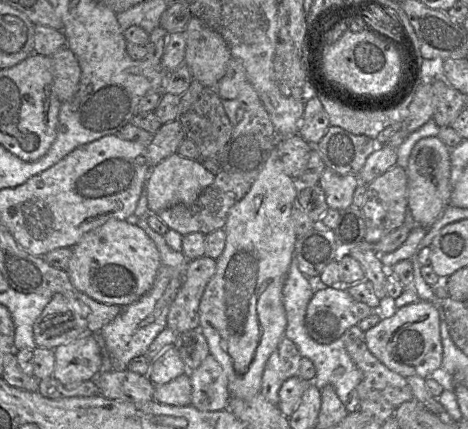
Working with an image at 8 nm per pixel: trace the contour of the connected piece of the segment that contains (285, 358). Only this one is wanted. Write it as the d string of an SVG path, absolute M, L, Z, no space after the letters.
M284 335L263 372L261 393L267 401L278 405L280 386L288 378L297 375L301 358L296 344Z

